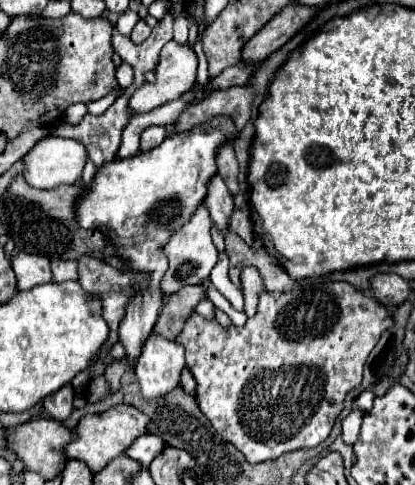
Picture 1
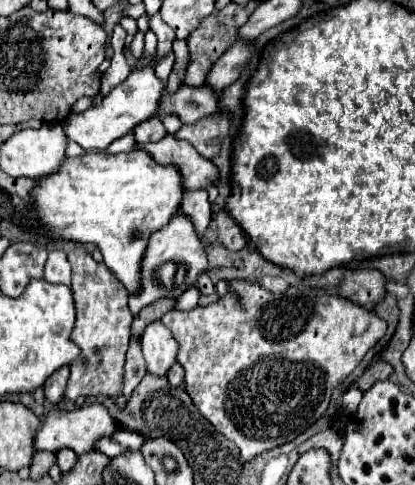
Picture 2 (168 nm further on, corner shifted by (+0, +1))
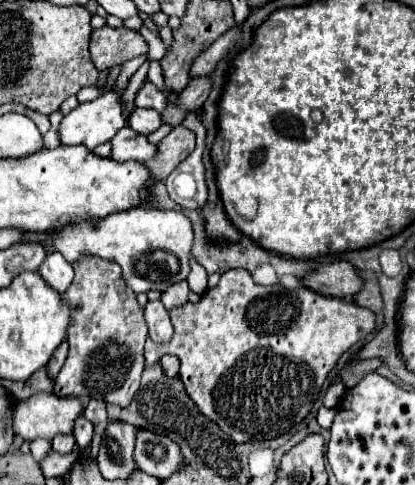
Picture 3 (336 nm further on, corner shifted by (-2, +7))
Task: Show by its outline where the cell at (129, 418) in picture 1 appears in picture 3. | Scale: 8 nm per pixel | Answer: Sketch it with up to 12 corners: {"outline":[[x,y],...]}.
{"outline":[[38,392],[12,404],[24,440],[72,434],[78,398]]}

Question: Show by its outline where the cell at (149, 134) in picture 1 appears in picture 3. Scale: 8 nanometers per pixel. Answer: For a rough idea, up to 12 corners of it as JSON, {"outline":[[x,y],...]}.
{"outline":[[136,108],[128,126],[150,134],[162,124],[156,110]]}

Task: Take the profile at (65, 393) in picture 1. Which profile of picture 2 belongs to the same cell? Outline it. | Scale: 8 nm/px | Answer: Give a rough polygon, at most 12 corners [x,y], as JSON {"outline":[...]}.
{"outline":[[56,370],[44,384],[44,396],[52,404],[64,398],[70,370]]}

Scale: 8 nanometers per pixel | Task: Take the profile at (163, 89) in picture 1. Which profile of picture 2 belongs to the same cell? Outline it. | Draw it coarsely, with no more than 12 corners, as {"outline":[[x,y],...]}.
{"outline":[[150,16],[156,58],[62,128],[84,150],[104,150],[158,114],[164,84],[156,64],[174,30]]}

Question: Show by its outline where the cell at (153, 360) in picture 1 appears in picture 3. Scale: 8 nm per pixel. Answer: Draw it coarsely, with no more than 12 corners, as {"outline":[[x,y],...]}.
{"outline":[[160,300],[144,308],[150,338],[168,342],[174,334]]}

